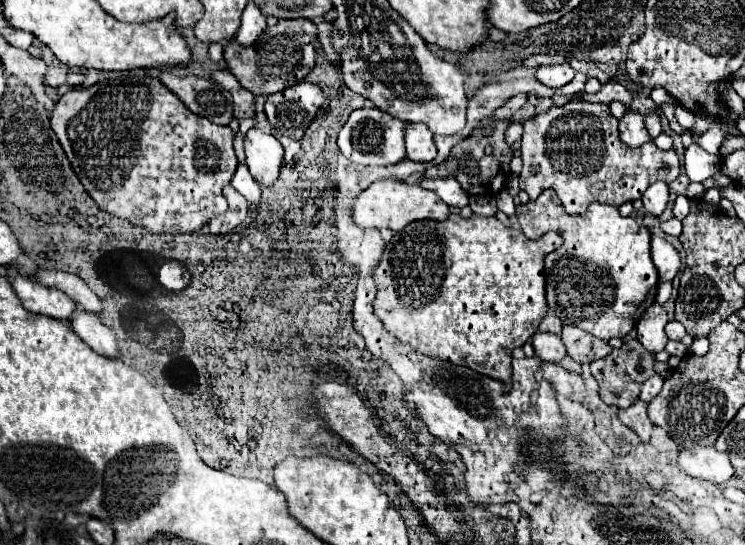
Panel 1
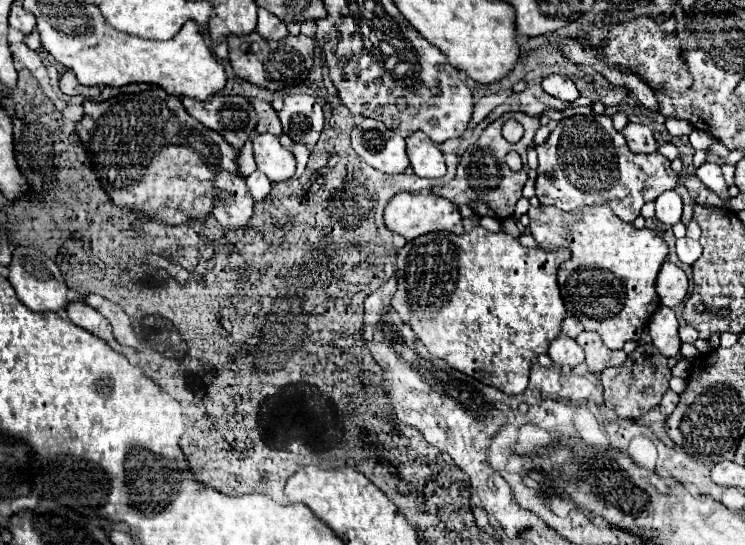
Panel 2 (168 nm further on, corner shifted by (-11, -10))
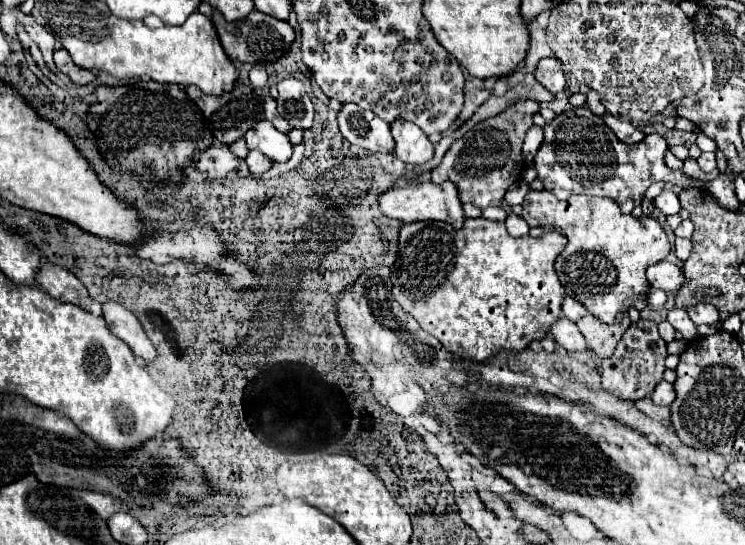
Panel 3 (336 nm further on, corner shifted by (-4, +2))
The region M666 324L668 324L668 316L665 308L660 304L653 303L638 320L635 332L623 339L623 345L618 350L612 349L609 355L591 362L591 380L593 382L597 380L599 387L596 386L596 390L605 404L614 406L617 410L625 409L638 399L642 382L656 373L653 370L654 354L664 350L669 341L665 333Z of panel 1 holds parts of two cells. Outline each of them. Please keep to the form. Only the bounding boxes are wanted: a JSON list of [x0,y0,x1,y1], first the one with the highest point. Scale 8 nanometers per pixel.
[[634,303,669,355],[591,333,656,410]]

